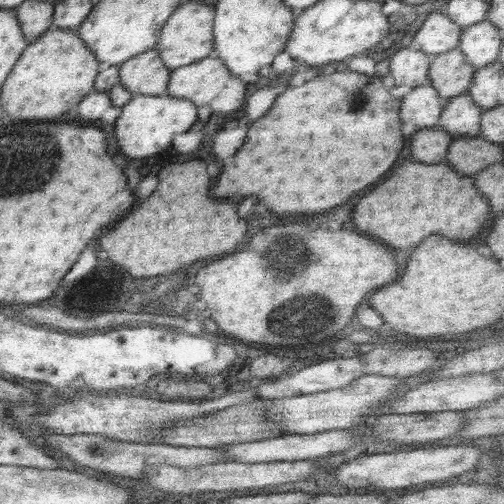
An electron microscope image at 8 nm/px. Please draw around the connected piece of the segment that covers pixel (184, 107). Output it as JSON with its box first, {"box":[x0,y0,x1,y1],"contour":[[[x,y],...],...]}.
{"box":[115,94,197,158],"contour":[[[168,94],[158,96],[133,95],[122,106],[122,112],[115,122],[118,148],[130,158],[154,156],[170,146],[176,134],[188,132],[196,122],[197,106],[190,101],[174,98]]]}

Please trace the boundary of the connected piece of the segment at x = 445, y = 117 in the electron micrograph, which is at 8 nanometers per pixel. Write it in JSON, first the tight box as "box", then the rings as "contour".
{"box":[435,94,483,140],"contour":[[[468,94],[452,97],[443,106],[435,128],[445,130],[453,140],[479,137],[483,111]]]}

